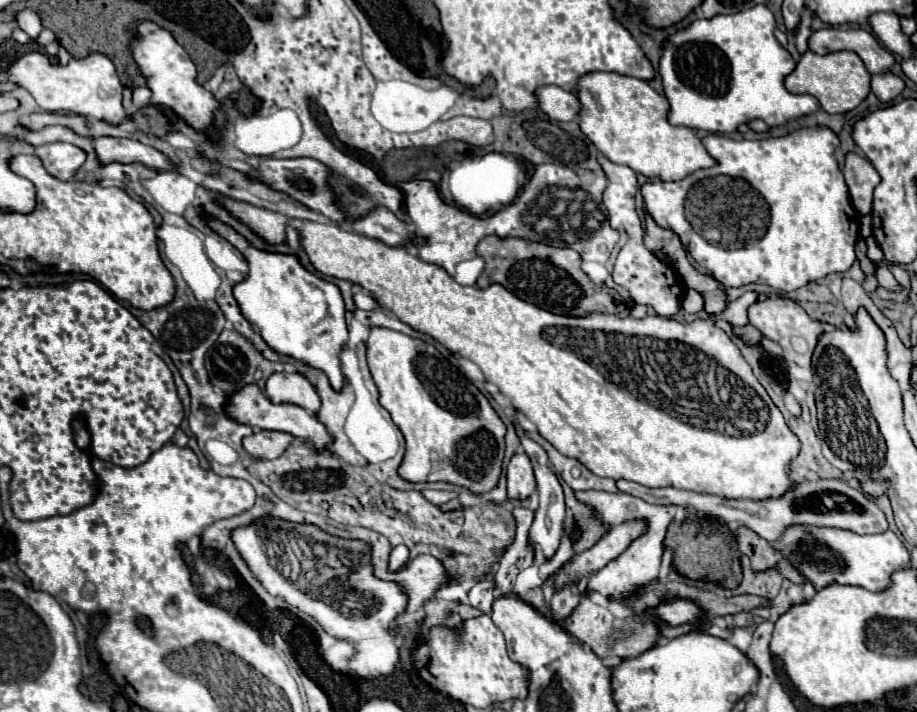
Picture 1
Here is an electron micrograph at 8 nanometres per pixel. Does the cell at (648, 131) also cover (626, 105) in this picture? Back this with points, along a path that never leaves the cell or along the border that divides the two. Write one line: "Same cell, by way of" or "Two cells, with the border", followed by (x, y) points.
Same cell, by way of (640, 122)

